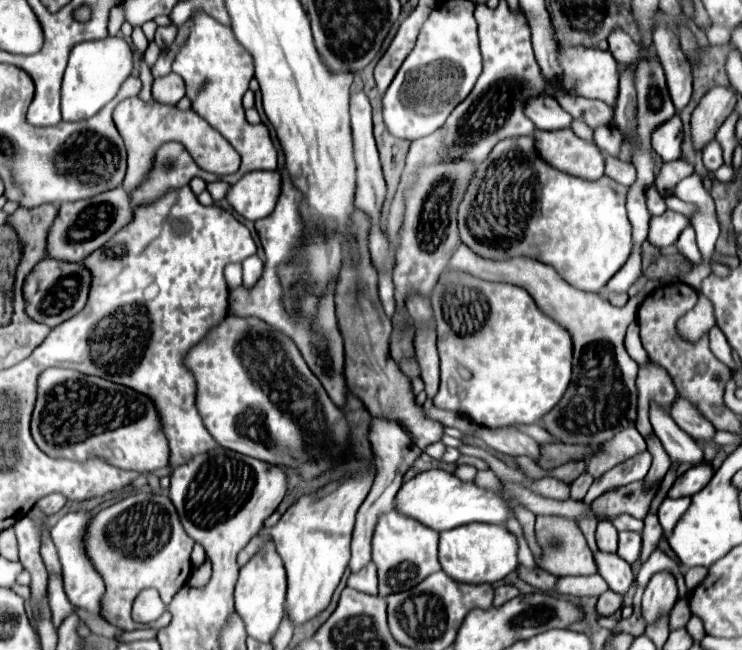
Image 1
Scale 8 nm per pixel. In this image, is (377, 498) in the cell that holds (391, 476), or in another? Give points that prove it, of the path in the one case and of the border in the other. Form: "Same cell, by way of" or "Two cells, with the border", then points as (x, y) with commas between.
Same cell, by way of (375, 495)

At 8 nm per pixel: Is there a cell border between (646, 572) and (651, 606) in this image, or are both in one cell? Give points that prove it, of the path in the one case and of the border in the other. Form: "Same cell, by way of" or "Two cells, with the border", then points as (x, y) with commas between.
Two cells, with the border (645, 589), (648, 585), (648, 582), (652, 579), (652, 576), (654, 576), (654, 574), (667, 572), (674, 575), (678, 587), (679, 599)

